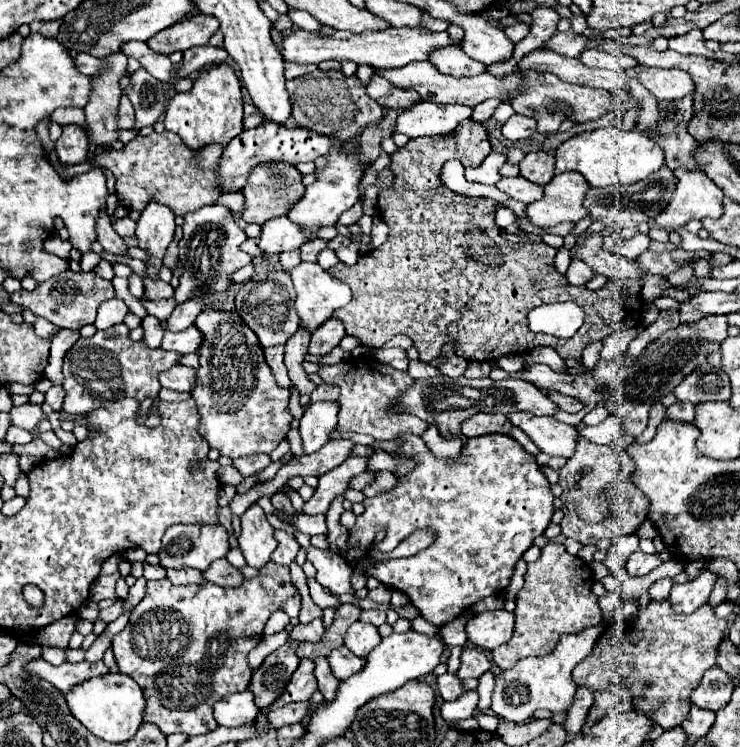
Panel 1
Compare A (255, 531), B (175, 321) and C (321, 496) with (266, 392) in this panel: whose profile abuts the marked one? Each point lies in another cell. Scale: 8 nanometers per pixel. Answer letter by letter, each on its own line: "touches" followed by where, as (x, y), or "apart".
A: apart
B: touches (199, 314)
C: apart

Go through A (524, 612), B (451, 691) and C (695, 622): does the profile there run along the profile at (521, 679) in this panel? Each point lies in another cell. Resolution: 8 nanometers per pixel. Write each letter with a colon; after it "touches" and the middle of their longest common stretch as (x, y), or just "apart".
A: touches (554, 647)
B: apart
C: touches (591, 650)

